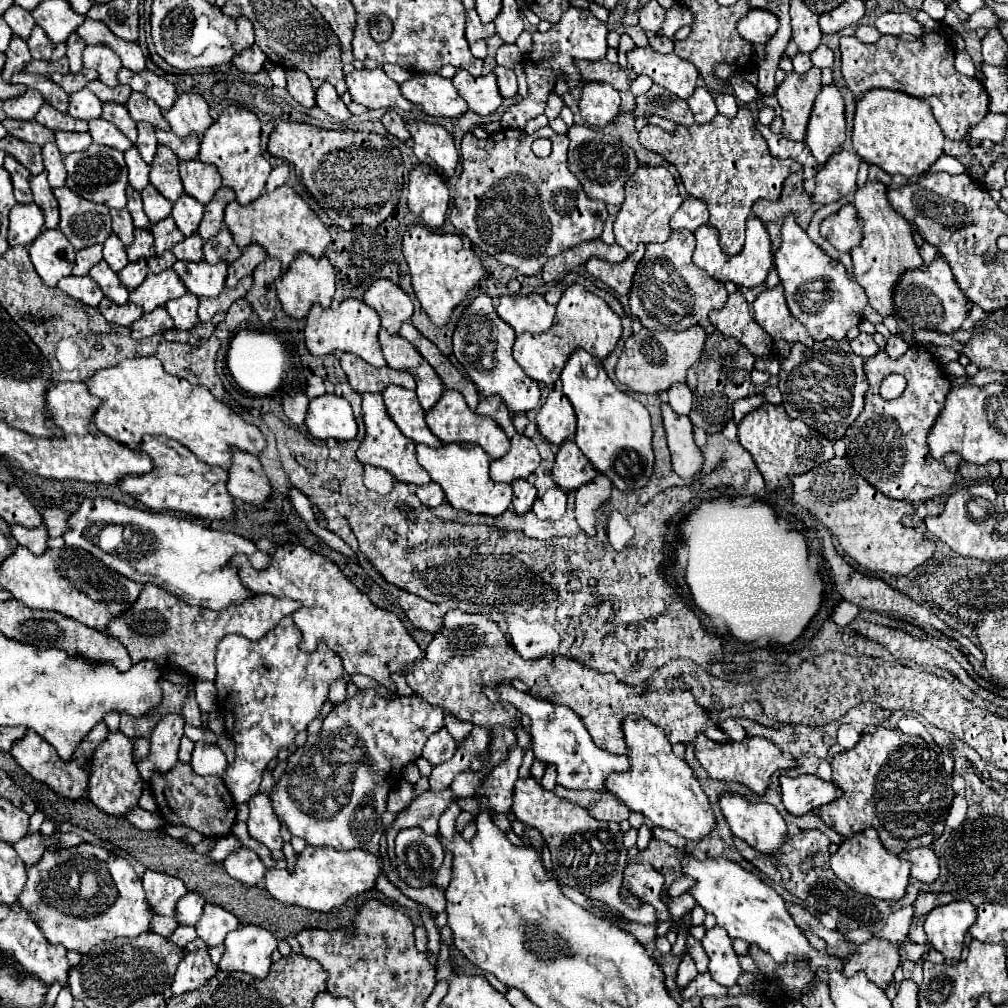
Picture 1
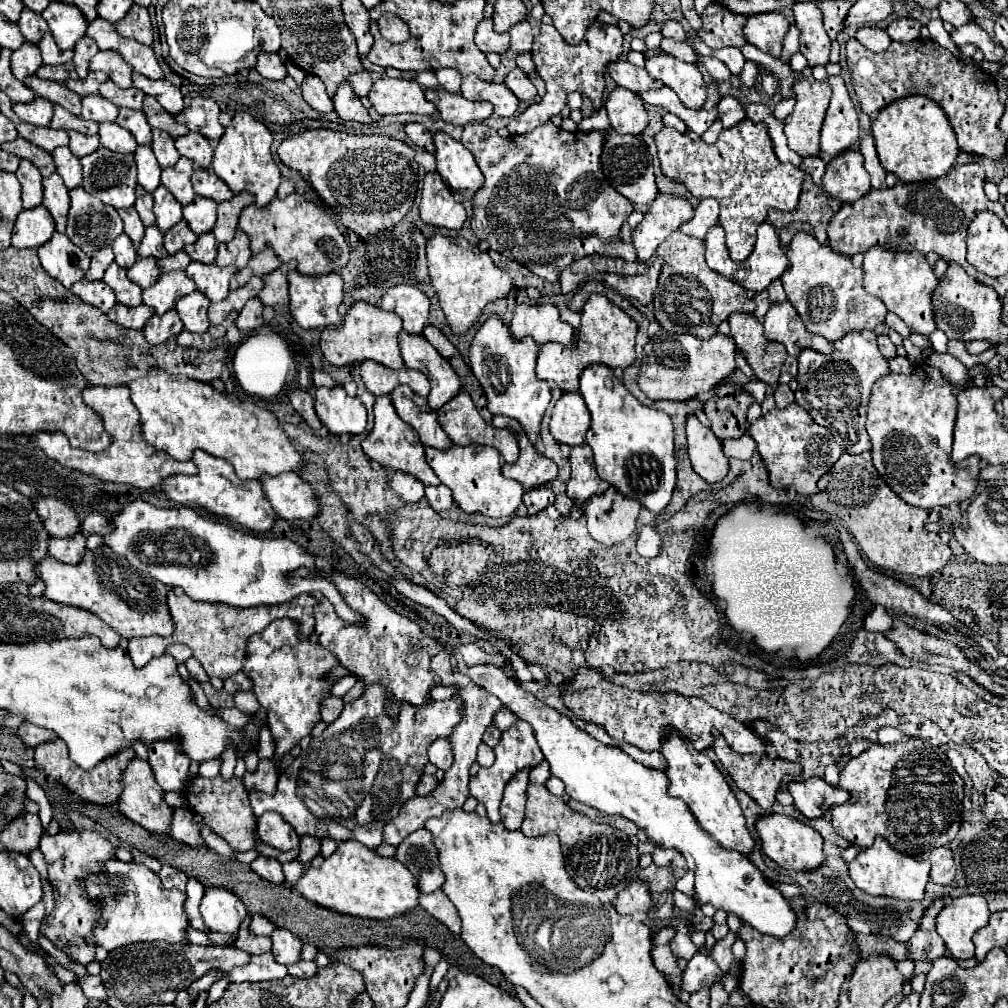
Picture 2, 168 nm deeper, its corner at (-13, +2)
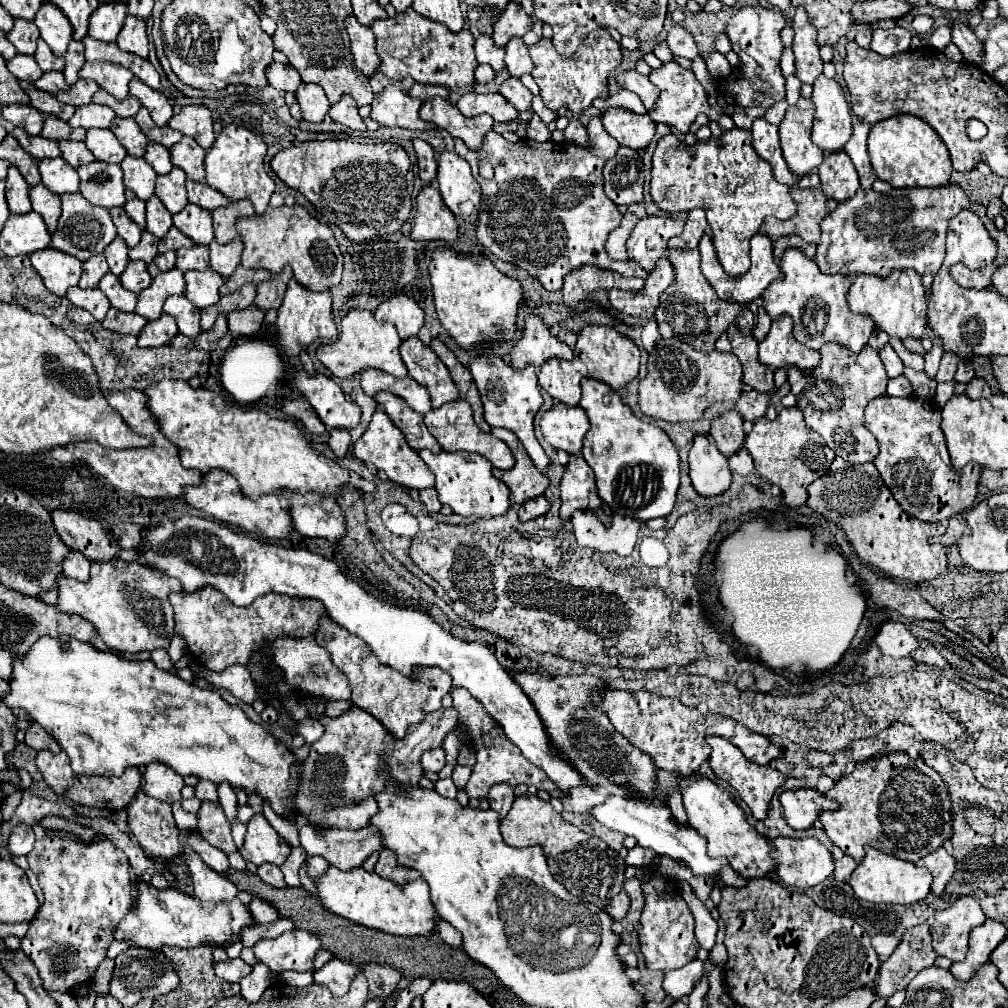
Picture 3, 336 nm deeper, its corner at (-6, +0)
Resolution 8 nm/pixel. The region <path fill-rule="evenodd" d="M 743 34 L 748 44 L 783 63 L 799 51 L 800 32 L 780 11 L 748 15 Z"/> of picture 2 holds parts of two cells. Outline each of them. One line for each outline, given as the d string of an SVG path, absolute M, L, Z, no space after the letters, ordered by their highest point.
M780 11L752 14L746 18L743 34L748 44L779 59L790 25L788 18Z
M791 24L788 33L785 35L781 58L779 58L783 63L789 63L792 55L799 51L799 35L800 32L797 30L796 25Z

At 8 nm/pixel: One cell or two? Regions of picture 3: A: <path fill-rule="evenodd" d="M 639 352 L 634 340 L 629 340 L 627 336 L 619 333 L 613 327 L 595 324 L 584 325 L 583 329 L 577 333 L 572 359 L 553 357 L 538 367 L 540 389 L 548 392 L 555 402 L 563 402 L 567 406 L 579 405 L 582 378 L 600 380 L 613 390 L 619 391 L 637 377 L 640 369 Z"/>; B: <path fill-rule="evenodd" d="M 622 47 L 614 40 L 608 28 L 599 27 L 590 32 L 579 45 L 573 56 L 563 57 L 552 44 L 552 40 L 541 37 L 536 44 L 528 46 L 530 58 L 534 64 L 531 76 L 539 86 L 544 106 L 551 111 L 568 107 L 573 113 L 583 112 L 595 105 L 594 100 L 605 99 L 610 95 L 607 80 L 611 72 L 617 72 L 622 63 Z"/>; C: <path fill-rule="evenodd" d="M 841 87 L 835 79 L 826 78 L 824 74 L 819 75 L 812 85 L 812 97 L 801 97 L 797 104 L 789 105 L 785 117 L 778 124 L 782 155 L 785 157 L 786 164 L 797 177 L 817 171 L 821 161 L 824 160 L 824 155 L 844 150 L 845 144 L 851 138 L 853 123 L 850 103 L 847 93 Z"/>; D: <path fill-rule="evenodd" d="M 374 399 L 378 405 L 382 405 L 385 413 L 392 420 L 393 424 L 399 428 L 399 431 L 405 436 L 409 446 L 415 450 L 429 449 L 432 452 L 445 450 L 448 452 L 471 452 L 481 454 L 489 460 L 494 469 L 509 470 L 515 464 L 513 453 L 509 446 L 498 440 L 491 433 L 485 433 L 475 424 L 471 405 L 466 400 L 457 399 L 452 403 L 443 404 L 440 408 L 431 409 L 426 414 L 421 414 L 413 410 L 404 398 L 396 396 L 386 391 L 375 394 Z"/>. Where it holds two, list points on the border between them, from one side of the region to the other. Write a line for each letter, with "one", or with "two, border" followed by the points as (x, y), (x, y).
A: one
B: one
C: two, border (812, 97), (814, 113), (810, 138), (824, 154)
D: two, border (424, 415), (424, 425), (436, 440), (440, 449)

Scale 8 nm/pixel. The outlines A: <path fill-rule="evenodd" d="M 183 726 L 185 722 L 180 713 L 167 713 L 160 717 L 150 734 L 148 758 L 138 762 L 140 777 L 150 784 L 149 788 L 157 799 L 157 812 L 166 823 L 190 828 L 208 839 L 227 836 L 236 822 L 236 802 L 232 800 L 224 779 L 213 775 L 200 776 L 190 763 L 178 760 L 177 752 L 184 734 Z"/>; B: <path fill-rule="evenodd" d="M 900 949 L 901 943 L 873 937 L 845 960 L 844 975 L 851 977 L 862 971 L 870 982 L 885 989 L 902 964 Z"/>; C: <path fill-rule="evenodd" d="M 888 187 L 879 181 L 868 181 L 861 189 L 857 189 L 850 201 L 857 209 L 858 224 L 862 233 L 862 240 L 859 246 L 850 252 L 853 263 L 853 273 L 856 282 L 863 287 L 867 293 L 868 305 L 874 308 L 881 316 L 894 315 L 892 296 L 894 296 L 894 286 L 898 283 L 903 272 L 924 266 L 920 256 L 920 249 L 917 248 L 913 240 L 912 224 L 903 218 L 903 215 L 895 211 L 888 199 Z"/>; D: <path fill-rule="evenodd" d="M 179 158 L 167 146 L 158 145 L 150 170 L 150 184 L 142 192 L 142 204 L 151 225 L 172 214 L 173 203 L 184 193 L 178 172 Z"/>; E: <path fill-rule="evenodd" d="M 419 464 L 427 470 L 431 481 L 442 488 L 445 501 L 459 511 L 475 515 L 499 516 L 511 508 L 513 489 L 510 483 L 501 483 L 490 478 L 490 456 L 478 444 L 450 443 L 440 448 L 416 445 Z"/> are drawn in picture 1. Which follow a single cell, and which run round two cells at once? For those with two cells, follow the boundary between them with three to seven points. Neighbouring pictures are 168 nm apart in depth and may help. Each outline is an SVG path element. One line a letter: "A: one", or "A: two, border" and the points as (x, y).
A: two, border (178, 761), (168, 771), (156, 771), (149, 783)
B: one
C: one
D: two, border (150, 184), (161, 192), (172, 203)
E: one

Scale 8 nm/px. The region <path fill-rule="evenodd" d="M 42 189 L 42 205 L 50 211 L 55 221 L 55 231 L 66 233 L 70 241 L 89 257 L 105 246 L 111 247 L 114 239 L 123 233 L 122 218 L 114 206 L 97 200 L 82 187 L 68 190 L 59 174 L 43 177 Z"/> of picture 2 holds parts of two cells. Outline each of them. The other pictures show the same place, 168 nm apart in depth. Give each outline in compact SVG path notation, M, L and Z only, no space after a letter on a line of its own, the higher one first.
M52 173L51 176L43 177L42 189L42 205L50 211L53 221L55 221L55 231L65 233L70 209L68 188L64 185L62 177L59 174Z
M82 187L69 190L70 209L67 217L66 236L82 252L92 257L94 253L105 246L111 247L114 239L123 233L123 222L114 206L104 204L91 196Z

